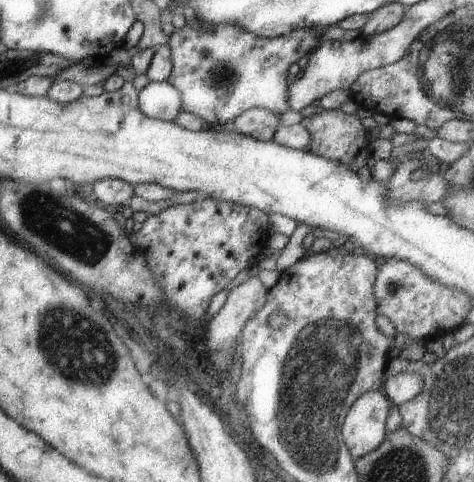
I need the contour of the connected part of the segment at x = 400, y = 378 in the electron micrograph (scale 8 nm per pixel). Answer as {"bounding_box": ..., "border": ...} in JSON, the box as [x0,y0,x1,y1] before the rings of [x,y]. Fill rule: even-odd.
{"bounding_box":[384,370,425,405],"border":[[[411,370],[386,377],[384,392],[393,405],[400,405],[415,398],[425,386],[421,375]]]}

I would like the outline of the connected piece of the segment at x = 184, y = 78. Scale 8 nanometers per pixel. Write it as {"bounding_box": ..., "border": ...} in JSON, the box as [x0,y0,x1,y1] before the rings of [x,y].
{"bounding_box":[167,24,320,128],"border":[[[186,24],[182,29],[176,29],[172,36],[169,38],[167,43],[171,49],[171,58],[173,61],[173,72],[168,78],[168,81],[181,92],[182,99],[182,111],[193,113],[196,117],[199,117],[202,121],[205,121],[212,128],[222,128],[229,120],[235,120],[240,114],[243,114],[245,111],[251,110],[252,108],[264,108],[270,110],[272,113],[280,116],[286,113],[287,110],[290,110],[289,106],[289,86],[288,85],[288,76],[289,68],[294,63],[303,63],[308,55],[310,55],[314,50],[319,46],[320,42],[320,32],[314,29],[297,29],[289,34],[274,38],[268,39],[263,37],[255,36],[251,33],[246,33],[241,27],[235,25],[227,26],[211,26],[204,25],[201,30],[194,30],[188,24]]]}

